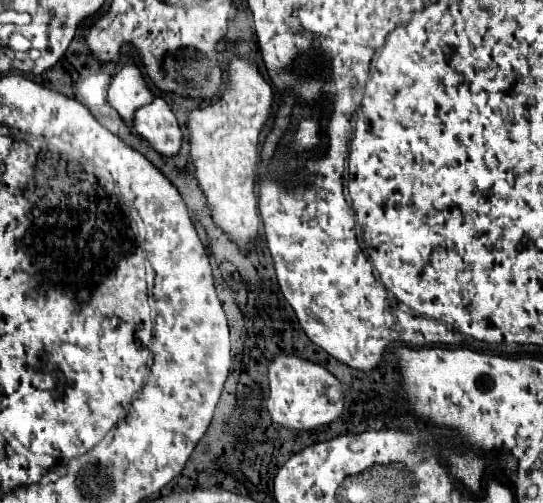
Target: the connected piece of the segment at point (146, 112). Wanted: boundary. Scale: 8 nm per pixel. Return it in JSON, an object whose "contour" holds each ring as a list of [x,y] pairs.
{"contour":[[[156,97],[150,105],[140,107],[136,111],[134,129],[150,143],[154,151],[166,157],[172,157],[180,151],[182,131],[164,99]]]}

